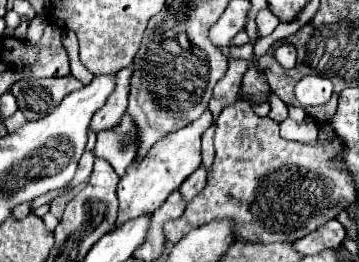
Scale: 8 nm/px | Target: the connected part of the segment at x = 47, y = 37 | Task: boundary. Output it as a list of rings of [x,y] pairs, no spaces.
[[[46,25],[44,35],[38,43],[40,55],[30,67],[32,77],[62,77],[70,73],[68,65],[68,55],[60,43],[62,31],[56,29],[54,25]]]

